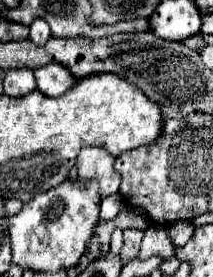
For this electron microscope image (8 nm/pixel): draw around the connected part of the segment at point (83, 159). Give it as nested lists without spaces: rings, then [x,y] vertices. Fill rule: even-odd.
[[[84,147],[78,155],[76,167],[78,167],[78,181],[88,183],[92,179],[98,181],[100,187],[100,197],[108,197],[118,193],[120,185],[120,175],[116,175],[114,167],[114,157],[108,155],[100,147]]]

